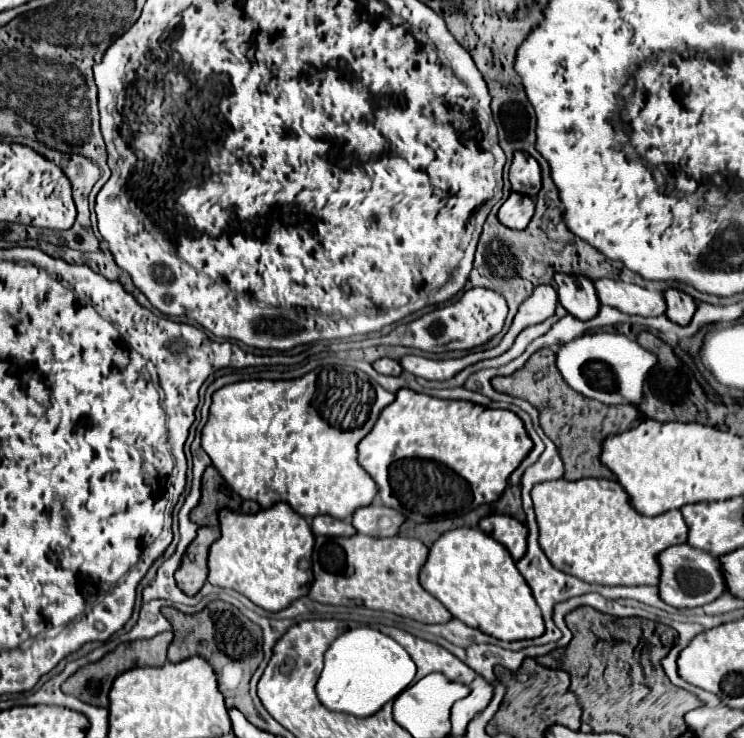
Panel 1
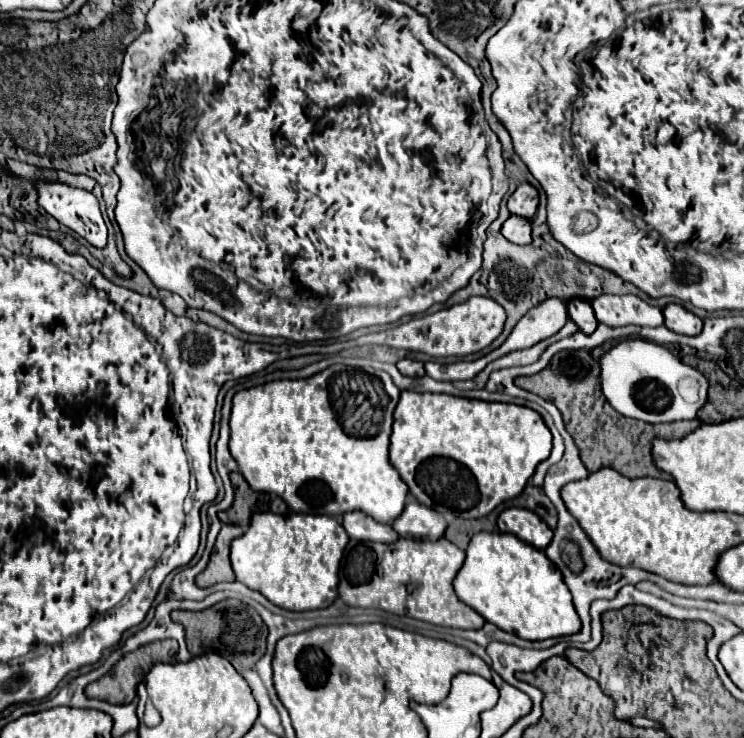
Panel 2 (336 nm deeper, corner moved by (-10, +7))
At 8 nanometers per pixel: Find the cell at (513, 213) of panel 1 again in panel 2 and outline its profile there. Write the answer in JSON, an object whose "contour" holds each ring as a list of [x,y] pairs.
{"contour":[[[509,216],[509,220],[501,228],[503,236],[519,246],[531,244],[531,222],[523,220],[521,216]]]}

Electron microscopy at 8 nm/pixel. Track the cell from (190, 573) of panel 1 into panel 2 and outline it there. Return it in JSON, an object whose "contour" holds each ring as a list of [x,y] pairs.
{"contour":[[[225,524],[221,528],[217,542],[215,542],[215,552],[211,554],[207,568],[197,576],[199,588],[209,588],[217,582],[235,582],[235,574],[233,574],[231,560],[229,560],[229,548],[231,548],[231,542],[239,538],[241,534],[243,530],[235,524]]]}

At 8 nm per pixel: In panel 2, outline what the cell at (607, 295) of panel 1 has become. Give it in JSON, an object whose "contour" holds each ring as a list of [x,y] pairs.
{"contour":[[[599,296],[591,300],[593,312],[597,322],[617,328],[617,326],[661,326],[663,324],[663,314],[659,308],[649,306],[637,296]]]}

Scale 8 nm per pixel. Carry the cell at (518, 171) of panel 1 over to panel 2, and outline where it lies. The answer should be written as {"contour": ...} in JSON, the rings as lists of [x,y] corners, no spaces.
{"contour":[[[521,184],[507,200],[507,210],[515,216],[523,216],[523,218],[533,218],[535,210],[539,204],[539,194],[531,184]]]}

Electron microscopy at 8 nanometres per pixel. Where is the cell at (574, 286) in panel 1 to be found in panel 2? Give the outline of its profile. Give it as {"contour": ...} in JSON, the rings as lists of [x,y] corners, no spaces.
{"contour":[[[569,300],[567,302],[567,312],[569,312],[569,318],[577,324],[579,332],[583,334],[591,334],[595,328],[597,328],[597,320],[595,320],[595,314],[591,312],[591,304],[585,302],[585,300]]]}

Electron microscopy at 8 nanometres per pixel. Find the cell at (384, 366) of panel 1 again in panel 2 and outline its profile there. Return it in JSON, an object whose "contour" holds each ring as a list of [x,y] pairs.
{"contour":[[[399,360],[397,362],[397,368],[401,374],[407,374],[407,376],[425,376],[425,368],[423,368],[423,362],[417,362],[417,360]]]}

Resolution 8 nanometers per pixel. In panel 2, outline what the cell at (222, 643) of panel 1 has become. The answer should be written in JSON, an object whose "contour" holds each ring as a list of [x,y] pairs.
{"contour":[[[223,600],[223,602],[219,602],[207,610],[201,610],[201,612],[175,610],[171,614],[171,620],[183,624],[187,648],[193,656],[217,652],[217,654],[225,656],[239,672],[253,668],[265,652],[267,626],[263,624],[261,616],[251,606],[247,606],[239,600]]]}

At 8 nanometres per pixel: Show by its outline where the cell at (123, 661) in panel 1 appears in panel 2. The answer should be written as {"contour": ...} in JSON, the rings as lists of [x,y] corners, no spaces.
{"contour":[[[159,640],[159,642],[151,642],[143,648],[137,648],[135,652],[127,654],[107,676],[103,676],[97,682],[91,682],[85,688],[85,694],[89,698],[97,698],[97,700],[105,700],[111,704],[129,704],[135,698],[137,692],[137,684],[143,680],[143,676],[151,670],[153,664],[157,662],[177,662],[177,642],[175,640]]]}

